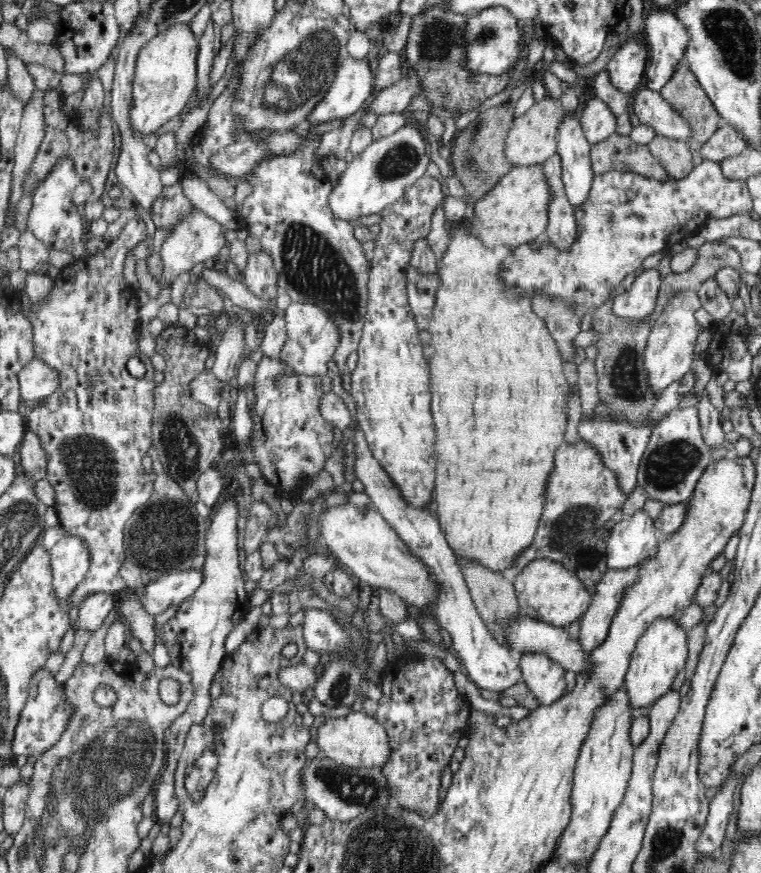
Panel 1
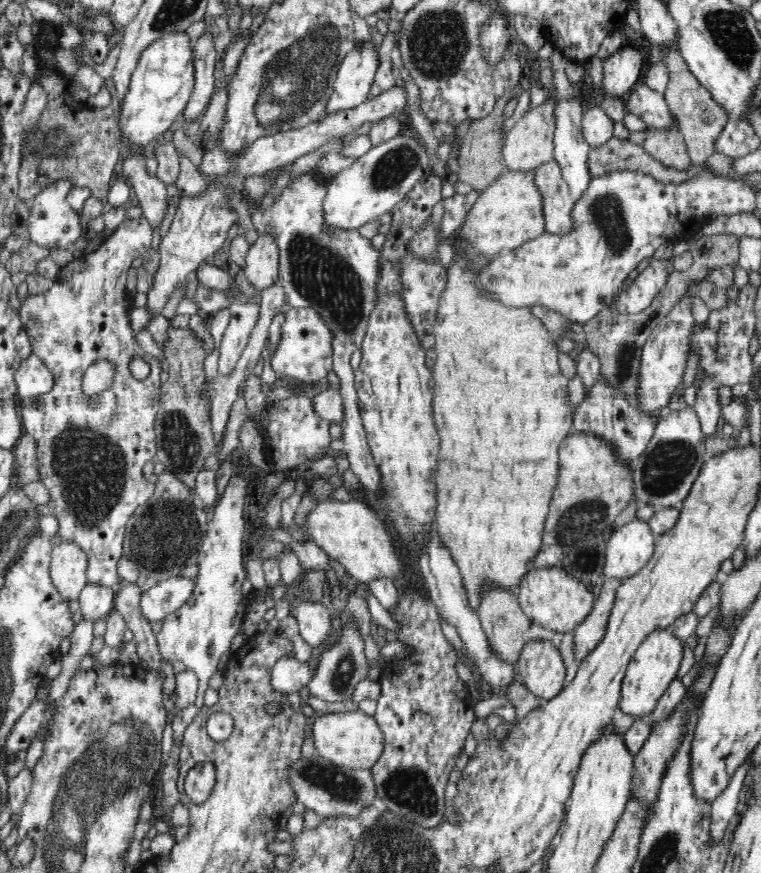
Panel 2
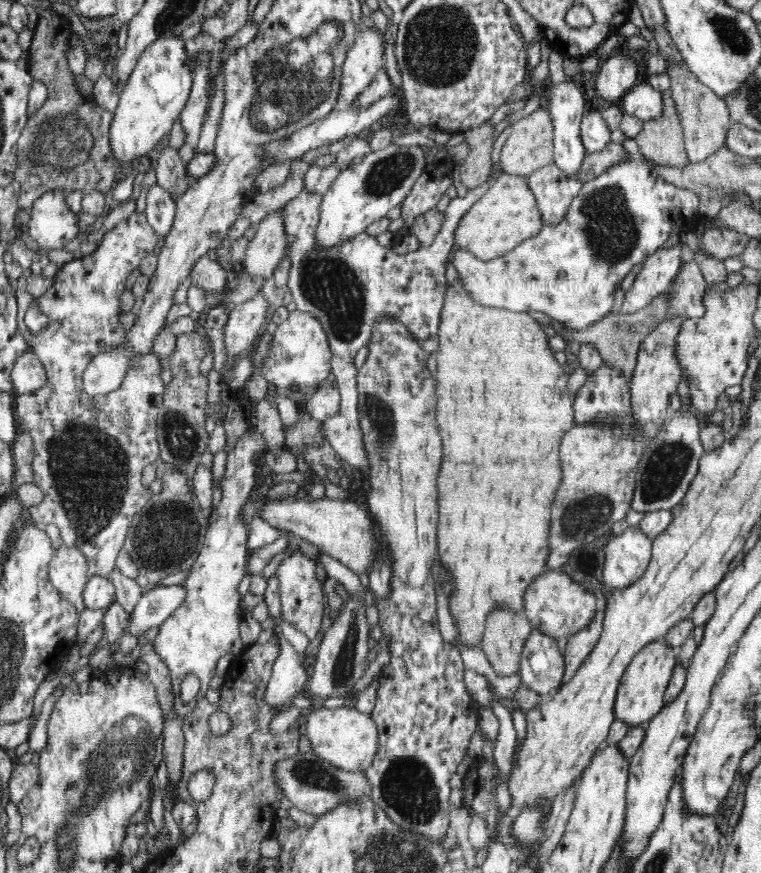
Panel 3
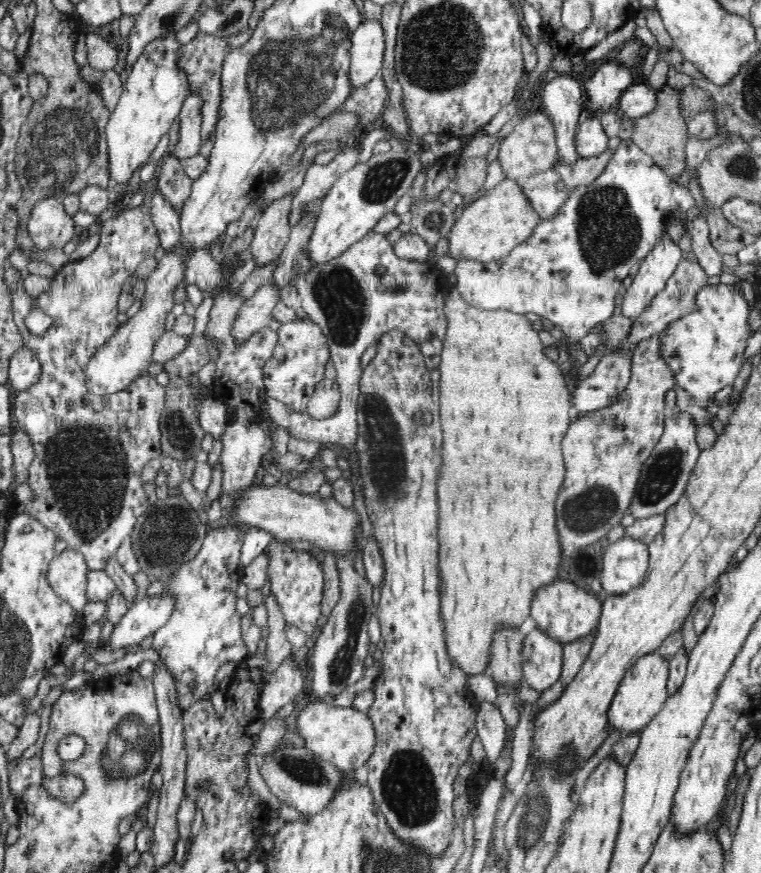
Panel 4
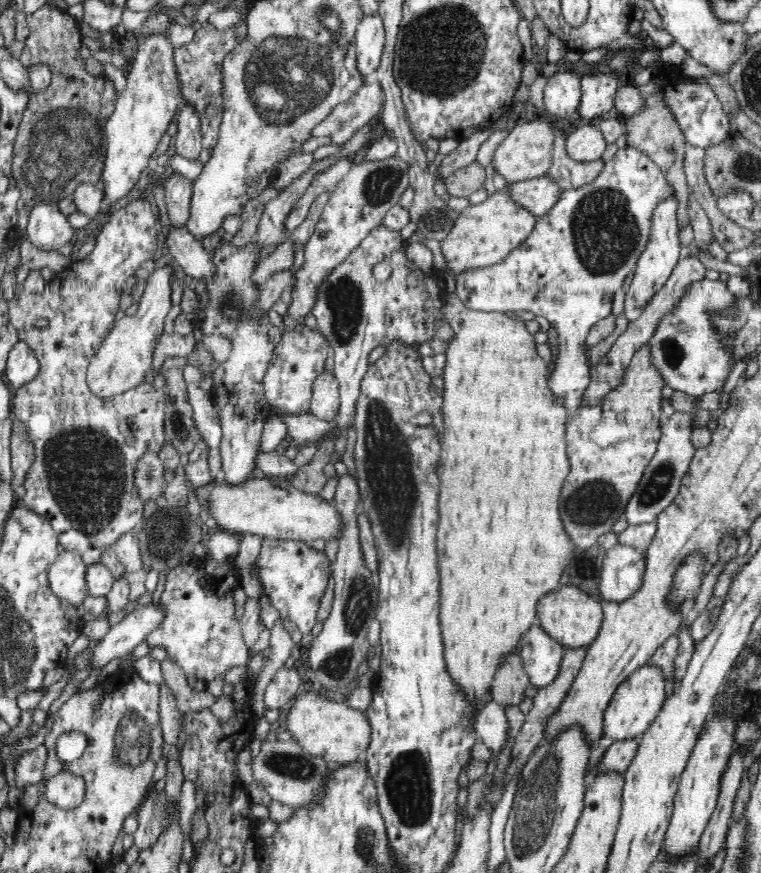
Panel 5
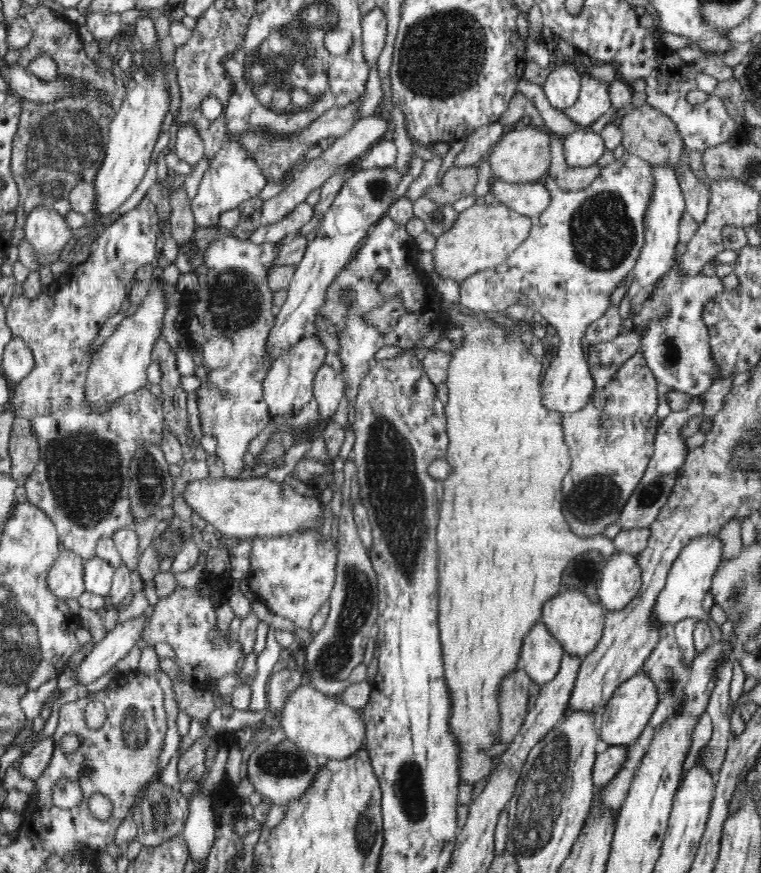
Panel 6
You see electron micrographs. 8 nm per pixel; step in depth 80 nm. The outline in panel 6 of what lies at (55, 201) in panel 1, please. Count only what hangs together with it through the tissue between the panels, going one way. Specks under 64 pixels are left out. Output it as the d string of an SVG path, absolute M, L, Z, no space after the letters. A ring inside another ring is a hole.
M38 206L27 216L25 240L44 258L53 258L73 238L66 219L54 207Z

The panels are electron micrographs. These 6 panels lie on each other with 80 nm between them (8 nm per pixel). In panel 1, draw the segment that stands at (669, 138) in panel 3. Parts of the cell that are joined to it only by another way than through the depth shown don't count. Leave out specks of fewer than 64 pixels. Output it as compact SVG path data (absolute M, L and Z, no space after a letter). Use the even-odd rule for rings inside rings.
M657 135L647 148L658 160L662 169L668 173L670 181L684 179L690 172L693 172L693 157L688 143Z

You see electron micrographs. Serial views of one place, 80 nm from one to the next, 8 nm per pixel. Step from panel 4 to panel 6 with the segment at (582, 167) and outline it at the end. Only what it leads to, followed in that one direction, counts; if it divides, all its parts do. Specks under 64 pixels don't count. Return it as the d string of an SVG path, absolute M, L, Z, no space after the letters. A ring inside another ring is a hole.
M551 134L551 166L550 175L556 185L563 191L578 191L588 188L601 172L600 166L594 164L588 168L569 168L564 155L562 137Z

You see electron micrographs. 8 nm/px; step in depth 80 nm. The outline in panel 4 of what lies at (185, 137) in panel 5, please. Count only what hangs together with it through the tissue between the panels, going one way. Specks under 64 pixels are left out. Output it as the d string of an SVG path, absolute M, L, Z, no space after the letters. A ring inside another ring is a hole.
M189 93L177 117L180 125L180 139L171 153L180 158L192 158L200 155L203 144L201 125L203 124L203 103L198 93Z

